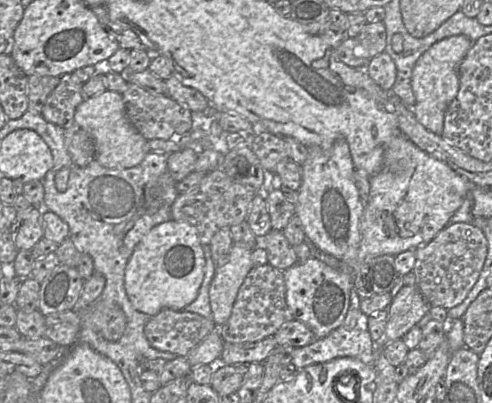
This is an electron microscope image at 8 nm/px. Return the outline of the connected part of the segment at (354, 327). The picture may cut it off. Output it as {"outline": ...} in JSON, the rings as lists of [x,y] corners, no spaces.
{"outline":[[[355,288],[350,291],[350,304],[346,317],[342,324],[324,338],[315,340],[313,343],[295,348],[292,353],[291,363],[297,369],[307,366],[325,363],[336,358],[350,357],[357,358],[365,364],[373,364],[376,360],[376,344],[372,341],[368,330],[368,318],[360,309],[361,298]]]}

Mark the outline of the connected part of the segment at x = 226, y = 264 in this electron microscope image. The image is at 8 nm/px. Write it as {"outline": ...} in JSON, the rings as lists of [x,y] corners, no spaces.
{"outline":[[[234,242],[227,257],[217,263],[209,289],[210,307],[217,327],[229,319],[239,289],[254,267],[251,254],[251,249]]]}

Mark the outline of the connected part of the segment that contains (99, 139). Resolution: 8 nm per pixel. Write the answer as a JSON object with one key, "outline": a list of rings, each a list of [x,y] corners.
{"outline":[[[106,90],[84,99],[75,110],[74,122],[91,137],[95,146],[95,160],[105,168],[126,169],[137,166],[147,153],[152,152],[148,148],[148,141],[133,127],[127,118],[122,94],[118,92]]]}

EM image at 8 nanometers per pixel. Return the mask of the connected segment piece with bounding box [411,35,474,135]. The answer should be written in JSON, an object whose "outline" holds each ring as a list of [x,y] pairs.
{"outline":[[[464,35],[443,39],[433,44],[414,66],[411,85],[416,101],[412,110],[416,119],[435,134],[443,133],[445,112],[459,90],[459,67],[473,43]]]}

